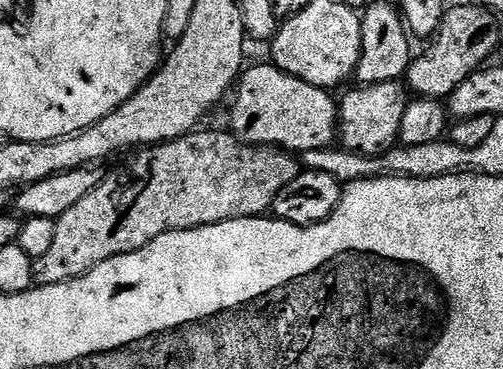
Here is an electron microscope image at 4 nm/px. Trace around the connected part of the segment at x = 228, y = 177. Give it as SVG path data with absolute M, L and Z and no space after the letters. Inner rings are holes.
M194 130L188 136L156 145L149 165L137 176L134 184L121 188L117 180L102 179L101 185L87 198L79 198L67 214L57 219L55 238L47 254L33 262L33 283L37 286L62 284L87 274L99 262L107 262L116 256L131 254L147 246L165 232L178 232L211 226L239 218L261 218L272 209L275 194L297 177L299 160L294 153L284 148L266 144L246 144L238 140L232 131L201 132Z

